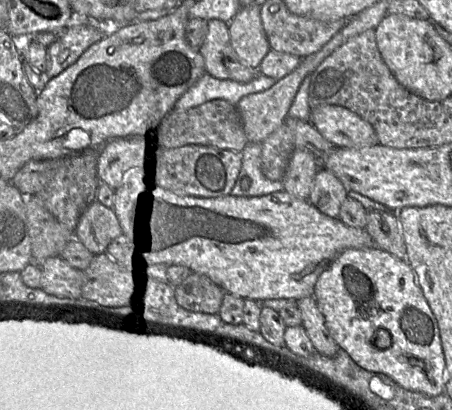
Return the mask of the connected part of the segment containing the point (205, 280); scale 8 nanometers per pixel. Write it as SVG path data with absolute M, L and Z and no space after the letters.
M190 272L190 275L177 287L177 303L186 310L207 314L217 314L226 292L208 276Z

